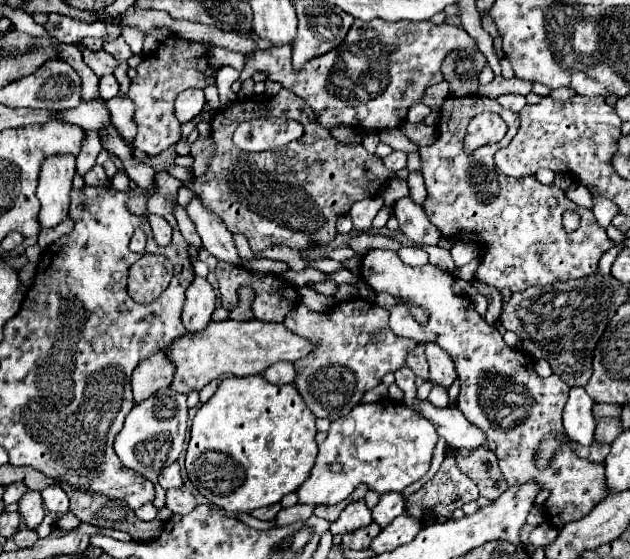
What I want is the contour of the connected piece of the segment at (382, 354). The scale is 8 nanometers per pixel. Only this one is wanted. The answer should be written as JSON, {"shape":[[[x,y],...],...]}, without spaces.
{"shape":[[[367,299],[343,301],[343,303],[333,305],[329,311],[321,311],[321,313],[311,311],[305,305],[297,303],[297,309],[293,309],[293,313],[289,313],[289,317],[285,317],[283,325],[291,333],[295,333],[299,337],[305,337],[307,341],[315,343],[315,349],[307,357],[293,363],[295,369],[297,369],[295,387],[301,393],[307,407],[315,413],[315,417],[327,417],[329,421],[337,421],[337,419],[345,417],[355,405],[361,403],[365,391],[377,387],[385,373],[393,373],[395,369],[405,365],[407,353],[417,347],[417,343],[413,339],[397,337],[389,329],[389,311],[371,303],[371,301],[367,301]]]}

